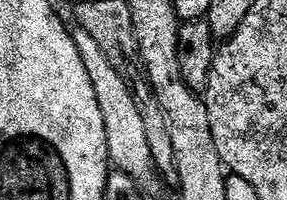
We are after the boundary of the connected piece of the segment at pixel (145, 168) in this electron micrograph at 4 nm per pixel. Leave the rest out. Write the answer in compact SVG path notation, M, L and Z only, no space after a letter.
M78 29L73 32L76 49L80 49L80 57L84 57L84 69L88 69L88 77L92 81L92 89L96 89L96 101L100 101L100 113L104 116L104 133L108 137L108 153L111 164L117 170L133 176L136 181L142 181L149 171L155 170L152 161L152 149L148 149L148 136L144 134L144 121L140 118L140 109L136 109L136 101L132 101L132 93L112 69L108 57L104 57L104 49L96 45L94 38Z

